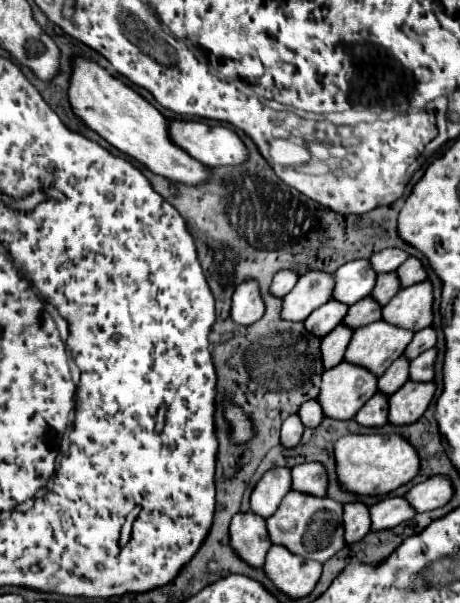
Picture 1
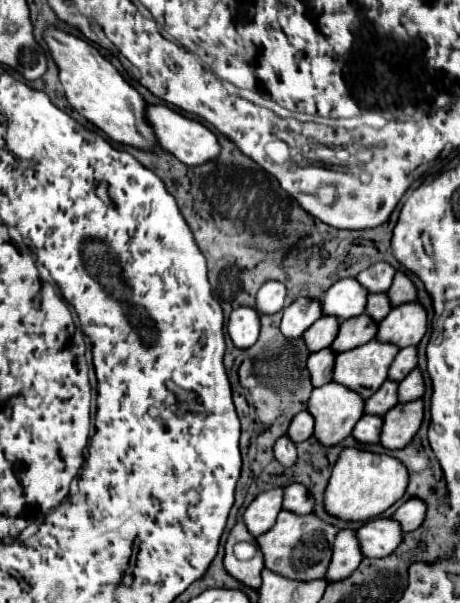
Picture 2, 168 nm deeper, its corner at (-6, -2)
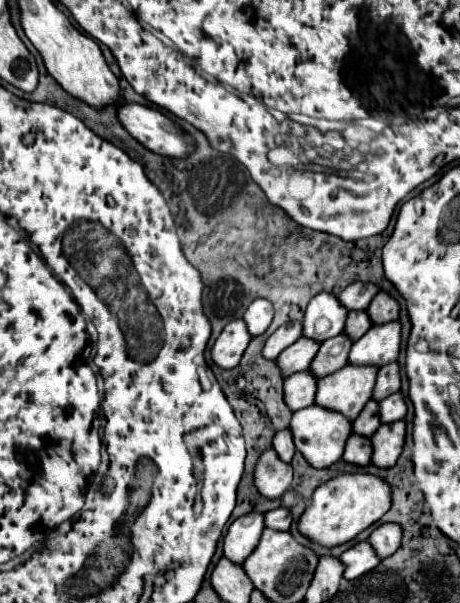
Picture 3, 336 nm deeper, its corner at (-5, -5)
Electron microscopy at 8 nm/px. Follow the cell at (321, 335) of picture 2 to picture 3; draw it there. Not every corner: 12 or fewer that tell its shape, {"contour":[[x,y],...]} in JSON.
{"contour":[[302,337],[276,359],[280,373],[308,369],[318,347]]}

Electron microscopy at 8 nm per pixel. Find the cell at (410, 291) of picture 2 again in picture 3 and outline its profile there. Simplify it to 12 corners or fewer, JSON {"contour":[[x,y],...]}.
{"contour":[[382,291],[366,313],[374,325],[396,321],[400,305]]}

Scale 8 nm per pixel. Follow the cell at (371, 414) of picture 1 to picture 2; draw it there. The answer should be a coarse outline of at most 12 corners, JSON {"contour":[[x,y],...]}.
{"contour":[[363,414],[353,436],[363,444],[379,442],[383,418]]}

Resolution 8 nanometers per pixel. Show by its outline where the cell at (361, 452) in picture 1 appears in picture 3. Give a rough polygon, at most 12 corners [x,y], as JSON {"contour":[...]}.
{"contour":[[344,473],[320,485],[298,531],[352,541],[390,509],[388,483]]}

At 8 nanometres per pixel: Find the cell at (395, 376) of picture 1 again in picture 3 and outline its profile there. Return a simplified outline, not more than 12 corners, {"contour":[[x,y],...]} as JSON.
{"contour":[[368,401],[352,423],[354,435],[372,437],[380,427],[378,403]]}

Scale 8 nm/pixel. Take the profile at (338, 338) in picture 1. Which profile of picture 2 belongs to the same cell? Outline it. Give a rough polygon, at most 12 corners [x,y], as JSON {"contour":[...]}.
{"contour":[[331,348],[309,356],[313,386],[333,380],[337,352]]}

